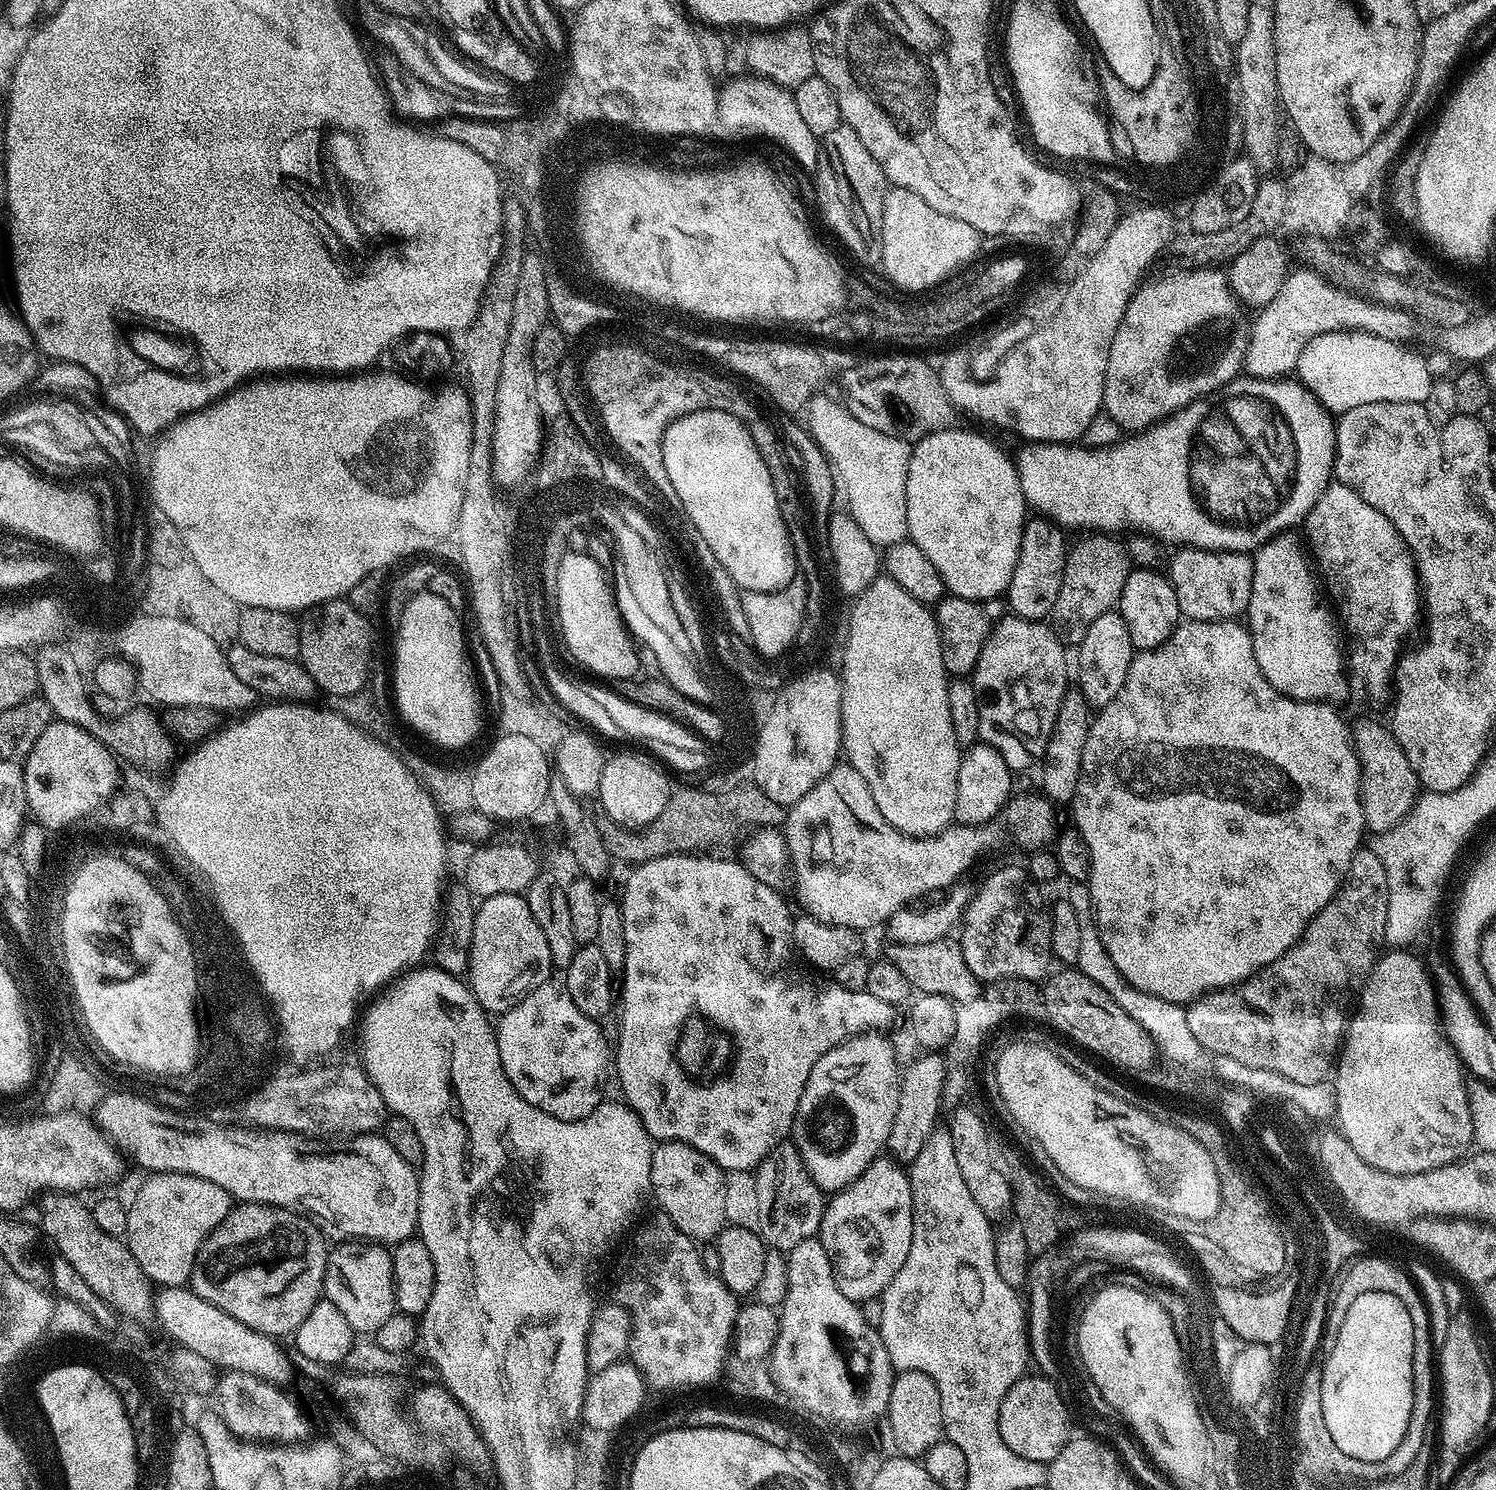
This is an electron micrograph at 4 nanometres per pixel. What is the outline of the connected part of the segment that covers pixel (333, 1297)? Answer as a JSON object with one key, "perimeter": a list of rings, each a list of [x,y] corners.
{"perimeter":[[[340,1242],[331,1252],[334,1258],[328,1258],[330,1272],[324,1275],[322,1292],[326,1299],[338,1306],[338,1310],[342,1310],[346,1322],[353,1328],[354,1320],[370,1322],[370,1318],[374,1318],[370,1314],[380,1314],[382,1322],[393,1316],[397,1307],[391,1251],[383,1244]]]}

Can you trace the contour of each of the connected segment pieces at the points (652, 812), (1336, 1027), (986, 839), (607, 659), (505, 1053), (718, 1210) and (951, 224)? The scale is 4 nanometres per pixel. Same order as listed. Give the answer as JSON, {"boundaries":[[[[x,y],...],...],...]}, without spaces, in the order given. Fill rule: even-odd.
{"boundaries":[[[[616,756],[613,760],[611,757],[604,761],[598,801],[604,807],[601,808],[603,815],[624,828],[645,828],[654,822],[654,818],[662,814],[670,795],[668,780],[664,777],[665,769],[645,756]]],[[[1361,846],[1350,862],[1348,873],[1345,874],[1344,880],[1340,883],[1340,889],[1334,894],[1332,901],[1304,927],[1304,932],[1296,941],[1296,945],[1282,953],[1274,962],[1267,964],[1265,968],[1261,968],[1259,972],[1255,972],[1253,976],[1249,976],[1247,980],[1230,988],[1217,988],[1211,992],[1205,992],[1204,995],[1187,1005],[1186,1022],[1190,1022],[1190,1031],[1194,1033],[1194,1038],[1198,1038],[1203,1051],[1212,1056],[1226,1054],[1226,1058],[1235,1058],[1238,1062],[1242,1062],[1242,1066],[1258,1066],[1258,1070],[1270,1070],[1274,1074],[1282,1074],[1282,1078],[1290,1078],[1290,1082],[1325,1083],[1337,1063],[1338,1053],[1346,1035],[1346,1025],[1350,1019],[1350,1009],[1354,1004],[1354,997],[1363,989],[1364,983],[1368,981],[1368,976],[1381,955],[1384,935],[1386,934],[1387,901],[1386,866],[1382,866],[1379,851],[1372,849],[1371,852],[1368,846]]],[[[847,762],[837,763],[799,802],[787,809],[784,818],[782,831],[788,847],[790,876],[793,881],[796,879],[796,900],[807,915],[827,924],[857,930],[883,925],[919,896],[950,887],[987,852],[1021,848],[1024,854],[1031,854],[1047,849],[1058,836],[1055,810],[1053,802],[1043,794],[1013,795],[1004,805],[1002,815],[986,824],[949,826],[936,836],[908,836],[882,818],[882,810],[878,810],[878,802],[874,802],[874,794],[870,794],[870,786],[866,786],[862,774]]],[[[573,550],[561,562],[554,583],[556,612],[560,615],[560,632],[564,635],[564,644],[582,667],[589,668],[596,675],[593,677],[608,682],[631,680],[637,675],[636,670],[640,666],[640,656],[636,653],[637,641],[620,616],[609,577],[604,577],[594,557],[580,551]]],[[[549,982],[538,986],[510,1011],[503,1013],[499,1020],[495,1030],[502,1070],[506,1070],[506,1078],[510,1078],[514,1090],[518,1090],[530,1106],[538,1106],[538,1110],[559,1120],[581,1120],[602,1103],[605,1099],[604,1079],[610,1076],[610,1040],[604,1037],[600,1029],[603,1027],[597,1021],[586,1018],[586,1014],[574,1006],[571,991],[563,983]]],[[[681,1140],[660,1142],[653,1147],[651,1195],[660,1203],[659,1211],[672,1220],[682,1234],[697,1242],[715,1241],[726,1227],[728,1216],[728,1184],[724,1169],[720,1168],[706,1154]]],[[[893,187],[884,203],[882,214],[882,234],[880,235],[879,259],[884,259],[884,272],[900,288],[908,292],[924,292],[935,284],[940,284],[955,268],[960,268],[964,260],[972,260],[980,248],[982,237],[974,230],[974,226],[966,226],[966,222],[958,222],[958,218],[950,218],[946,214],[938,214],[934,206],[926,206],[918,194],[905,188]]]]}

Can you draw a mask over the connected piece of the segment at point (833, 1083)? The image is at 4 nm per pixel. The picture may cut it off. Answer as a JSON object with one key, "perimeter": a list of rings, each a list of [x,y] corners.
{"perimeter":[[[869,1030],[845,1038],[837,1048],[822,1054],[822,1058],[814,1062],[810,1078],[806,1078],[790,1140],[800,1151],[810,1178],[825,1194],[835,1194],[846,1188],[885,1151],[890,1126],[894,1126],[894,1114],[898,1110],[902,1068],[896,1065],[896,1052],[884,1036],[887,1035]]]}

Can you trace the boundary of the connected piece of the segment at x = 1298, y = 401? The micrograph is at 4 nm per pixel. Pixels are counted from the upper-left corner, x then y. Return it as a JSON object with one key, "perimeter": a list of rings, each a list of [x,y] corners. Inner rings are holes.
{"perimeter":[[[1241,374],[1241,375],[1239,375],[1239,376],[1237,376],[1237,377],[1236,377],[1236,379],[1234,379],[1234,380],[1231,380],[1231,381],[1230,381],[1230,383],[1229,383],[1229,384],[1223,384],[1223,385],[1222,385],[1222,386],[1221,386],[1221,387],[1220,387],[1220,388],[1219,388],[1219,390],[1218,390],[1218,391],[1216,391],[1216,392],[1211,392],[1211,394],[1209,394],[1209,396],[1205,396],[1205,397],[1203,397],[1203,398],[1201,398],[1201,399],[1199,399],[1199,400],[1195,400],[1195,401],[1194,401],[1194,402],[1190,402],[1190,403],[1189,403],[1189,404],[1187,404],[1187,405],[1186,405],[1186,406],[1185,406],[1185,408],[1180,408],[1180,409],[1178,409],[1178,411],[1177,411],[1177,412],[1174,412],[1174,413],[1172,413],[1172,415],[1170,415],[1170,416],[1167,416],[1167,418],[1166,418],[1166,419],[1165,419],[1165,420],[1161,420],[1161,421],[1160,421],[1160,423],[1158,423],[1158,424],[1153,424],[1153,425],[1152,425],[1152,427],[1151,427],[1151,428],[1146,428],[1146,429],[1144,429],[1144,431],[1142,431],[1142,432],[1138,432],[1138,433],[1135,433],[1135,434],[1128,434],[1128,435],[1125,435],[1125,436],[1124,436],[1124,437],[1123,437],[1123,438],[1121,438],[1121,439],[1119,439],[1119,440],[1117,440],[1117,441],[1116,441],[1116,443],[1114,443],[1114,444],[1105,444],[1105,445],[1103,445],[1103,446],[1085,446],[1085,445],[1084,445],[1084,444],[1083,444],[1083,443],[1080,443],[1080,442],[1069,442],[1069,443],[1066,443],[1066,444],[1050,444],[1050,443],[1047,443],[1047,442],[1028,442],[1028,443],[1025,443],[1025,444],[1024,444],[1024,445],[1023,445],[1023,446],[1024,446],[1024,447],[1025,447],[1025,448],[1024,448],[1024,449],[1022,449],[1022,450],[1021,450],[1021,452],[1020,452],[1020,453],[1018,453],[1018,454],[1017,454],[1017,456],[1014,456],[1014,463],[1015,463],[1015,465],[1016,465],[1016,479],[1017,479],[1017,480],[1019,480],[1019,481],[1020,481],[1020,485],[1021,485],[1021,486],[1022,486],[1022,494],[1023,494],[1023,495],[1024,495],[1024,499],[1025,499],[1025,501],[1026,501],[1026,504],[1027,504],[1027,507],[1028,507],[1028,508],[1029,508],[1029,509],[1032,509],[1032,508],[1037,508],[1037,510],[1038,510],[1038,511],[1040,511],[1040,512],[1037,512],[1037,513],[1039,513],[1039,515],[1040,515],[1040,516],[1041,516],[1041,517],[1044,517],[1044,518],[1047,518],[1047,519],[1049,519],[1049,520],[1051,520],[1051,521],[1052,521],[1052,523],[1053,523],[1053,524],[1055,524],[1055,525],[1057,525],[1057,526],[1059,526],[1059,527],[1060,527],[1060,528],[1061,528],[1061,529],[1064,529],[1064,530],[1069,530],[1069,529],[1068,529],[1068,528],[1088,528],[1088,529],[1084,529],[1084,530],[1091,530],[1091,531],[1092,531],[1092,532],[1093,532],[1093,533],[1096,533],[1096,534],[1121,534],[1121,533],[1120,533],[1120,532],[1124,532],[1124,531],[1125,531],[1125,532],[1124,532],[1124,533],[1127,533],[1127,532],[1128,532],[1128,531],[1129,531],[1129,530],[1131,530],[1131,531],[1132,531],[1132,532],[1133,532],[1133,533],[1136,533],[1136,534],[1140,534],[1140,533],[1144,533],[1144,534],[1147,534],[1147,535],[1149,535],[1149,536],[1155,536],[1155,537],[1156,537],[1156,539],[1157,539],[1157,540],[1159,540],[1159,541],[1161,541],[1161,542],[1163,542],[1163,543],[1164,543],[1164,544],[1165,544],[1165,545],[1168,545],[1168,546],[1191,546],[1191,547],[1193,547],[1193,548],[1205,548],[1205,549],[1206,549],[1206,550],[1208,550],[1208,551],[1210,551],[1210,552],[1247,552],[1247,553],[1249,553],[1249,554],[1252,554],[1252,553],[1255,553],[1255,552],[1256,552],[1256,551],[1257,551],[1257,550],[1260,550],[1260,549],[1263,549],[1263,547],[1264,547],[1264,545],[1265,545],[1265,544],[1267,544],[1267,543],[1269,543],[1269,541],[1271,541],[1271,539],[1272,539],[1272,537],[1274,537],[1274,536],[1278,536],[1278,535],[1281,535],[1281,534],[1284,534],[1284,533],[1287,533],[1287,532],[1288,532],[1288,531],[1289,531],[1289,530],[1292,530],[1292,527],[1294,527],[1294,526],[1295,526],[1295,524],[1296,524],[1296,527],[1297,527],[1297,526],[1300,526],[1300,525],[1303,525],[1303,523],[1304,523],[1304,519],[1306,519],[1306,517],[1307,517],[1307,516],[1308,516],[1308,511],[1309,511],[1309,510],[1310,510],[1310,509],[1312,509],[1312,507],[1314,507],[1314,506],[1315,506],[1315,504],[1316,504],[1316,503],[1317,503],[1317,502],[1318,502],[1318,498],[1319,498],[1319,497],[1320,497],[1320,496],[1321,496],[1321,495],[1322,495],[1322,494],[1323,494],[1323,493],[1324,493],[1324,492],[1325,492],[1325,491],[1326,491],[1326,490],[1327,490],[1327,489],[1328,489],[1328,485],[1329,485],[1329,483],[1330,483],[1330,481],[1331,481],[1331,480],[1332,480],[1332,479],[1333,479],[1333,476],[1334,476],[1334,465],[1335,465],[1335,462],[1336,462],[1336,425],[1335,425],[1335,423],[1334,423],[1334,416],[1333,416],[1333,413],[1331,413],[1331,412],[1329,412],[1329,411],[1328,411],[1328,409],[1327,409],[1327,408],[1325,408],[1325,407],[1324,407],[1324,405],[1323,405],[1323,404],[1321,404],[1321,402],[1320,402],[1320,400],[1319,400],[1319,398],[1317,398],[1317,396],[1315,396],[1315,395],[1314,395],[1314,394],[1313,394],[1313,393],[1312,393],[1312,392],[1311,392],[1311,390],[1310,390],[1310,389],[1309,389],[1309,388],[1305,388],[1305,387],[1304,387],[1304,385],[1303,385],[1303,384],[1301,384],[1301,383],[1300,383],[1300,381],[1299,381],[1299,379],[1296,379],[1296,378],[1277,378],[1277,379],[1274,379],[1274,380],[1263,380],[1263,379],[1262,379],[1262,378],[1258,378],[1258,377],[1257,377],[1257,376],[1249,376],[1249,375],[1247,375],[1247,374]],[[1272,428],[1273,428],[1273,430],[1274,430],[1274,431],[1276,431],[1276,432],[1277,432],[1277,436],[1276,436],[1276,441],[1274,441],[1274,442],[1273,442],[1273,444],[1268,444],[1268,443],[1270,443],[1270,442],[1271,442],[1271,440],[1272,440]],[[1260,444],[1268,444],[1268,445],[1266,445],[1266,446],[1265,446],[1265,448],[1264,448],[1264,452],[1265,452],[1265,456],[1264,456],[1264,460],[1260,460]]]}

